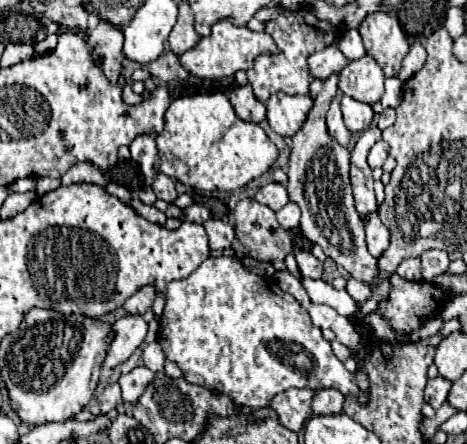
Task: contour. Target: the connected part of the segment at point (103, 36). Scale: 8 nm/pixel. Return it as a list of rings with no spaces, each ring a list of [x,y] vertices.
[[[101,20],[97,24],[97,28],[93,28],[89,32],[87,44],[91,46],[95,62],[99,62],[103,66],[105,76],[109,80],[117,80],[123,70],[123,66],[121,66],[121,60],[123,60],[123,52],[121,52],[123,32],[121,32],[121,28],[107,20]]]

